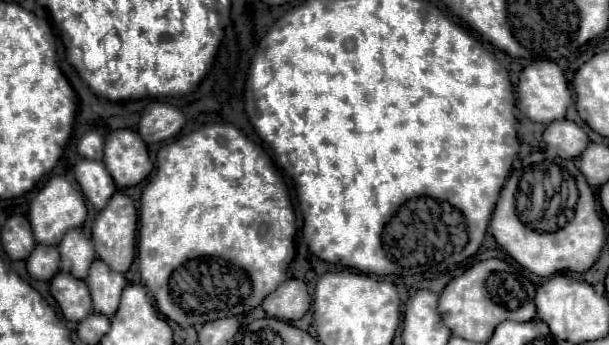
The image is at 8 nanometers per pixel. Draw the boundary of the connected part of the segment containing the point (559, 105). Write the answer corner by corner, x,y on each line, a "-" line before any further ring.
547,59
535,61
523,69
519,77
517,95
519,95
519,111
535,123
551,123
563,119
567,105
571,103
571,91
567,89
567,79
563,75
563,69

